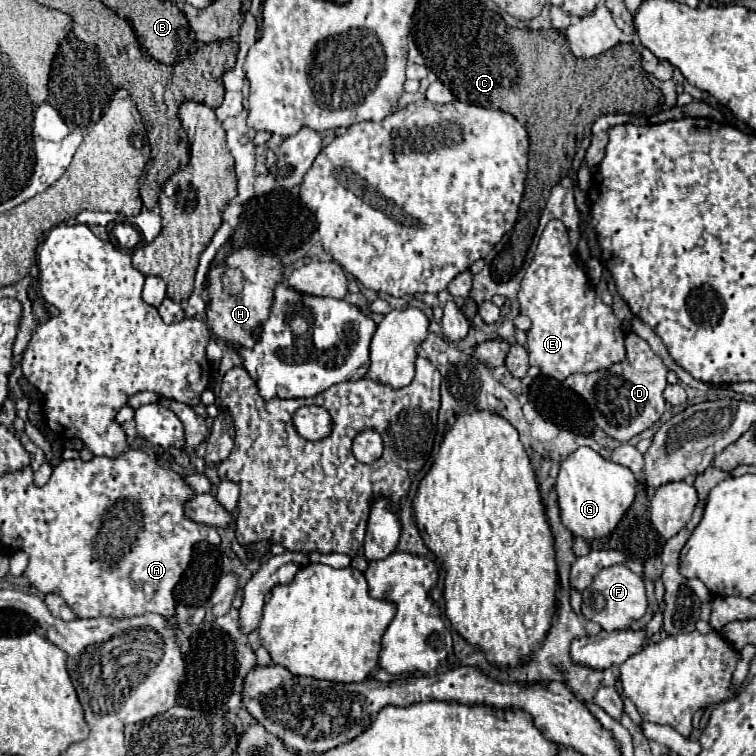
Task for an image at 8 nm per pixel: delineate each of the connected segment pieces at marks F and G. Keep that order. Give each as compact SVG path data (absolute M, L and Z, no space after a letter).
M609 566L603 568L597 578L591 582L591 586L583 592L583 604L581 612L587 620L597 622L603 630L627 630L635 620L639 620L647 610L647 596L645 596L645 584L643 580L633 574L627 566Z
M579 448L573 454L569 454L569 458L561 464L555 490L559 498L563 524L575 536L595 540L609 536L621 522L621 518L635 500L637 480L629 468L601 458L591 448Z

